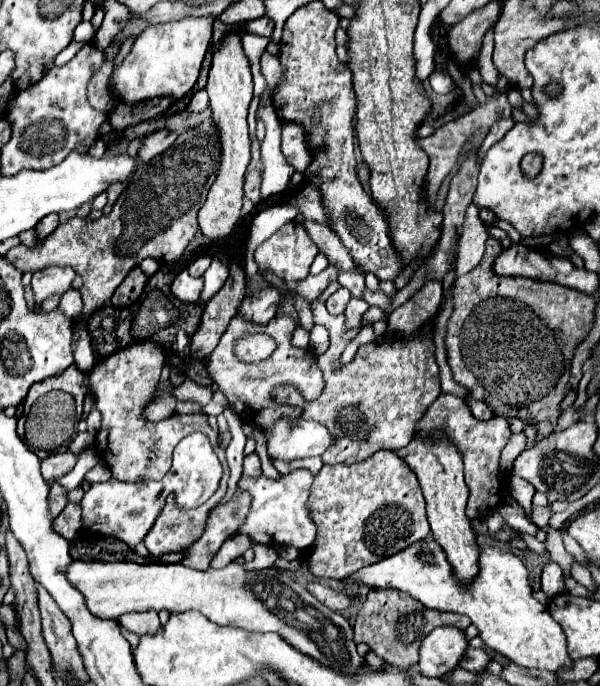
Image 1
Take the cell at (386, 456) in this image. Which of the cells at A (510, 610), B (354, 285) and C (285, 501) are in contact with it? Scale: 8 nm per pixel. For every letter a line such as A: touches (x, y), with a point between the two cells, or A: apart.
A: touches (385, 557)
B: apart
C: touches (309, 510)

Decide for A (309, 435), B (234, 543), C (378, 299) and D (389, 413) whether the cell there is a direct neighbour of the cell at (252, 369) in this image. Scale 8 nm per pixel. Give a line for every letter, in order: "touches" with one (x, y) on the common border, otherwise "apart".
A: touches (280, 419)
B: apart
C: apart
D: touches (322, 378)

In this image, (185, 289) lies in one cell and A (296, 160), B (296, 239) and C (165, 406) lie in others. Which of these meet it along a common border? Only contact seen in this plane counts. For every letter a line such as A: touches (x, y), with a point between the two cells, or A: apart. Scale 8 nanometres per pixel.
A: apart
B: apart
C: apart

